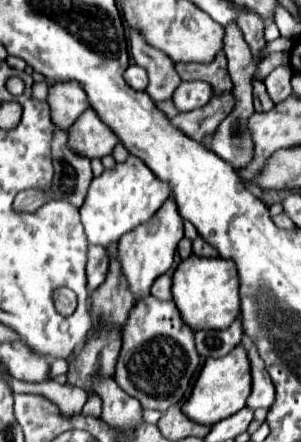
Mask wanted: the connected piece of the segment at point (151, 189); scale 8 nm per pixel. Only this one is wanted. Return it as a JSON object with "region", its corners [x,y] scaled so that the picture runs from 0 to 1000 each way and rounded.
{"region":[[[429,351],[375,382],[349,382],[329,400],[309,400],[282,459],[269,468],[269,505],[282,514],[289,545],[342,559],[395,545],[395,536],[449,518],[449,509],[495,500],[508,482],[548,459],[561,437],[561,419],[522,405],[515,391],[502,391],[502,382],[449,351]]]}

